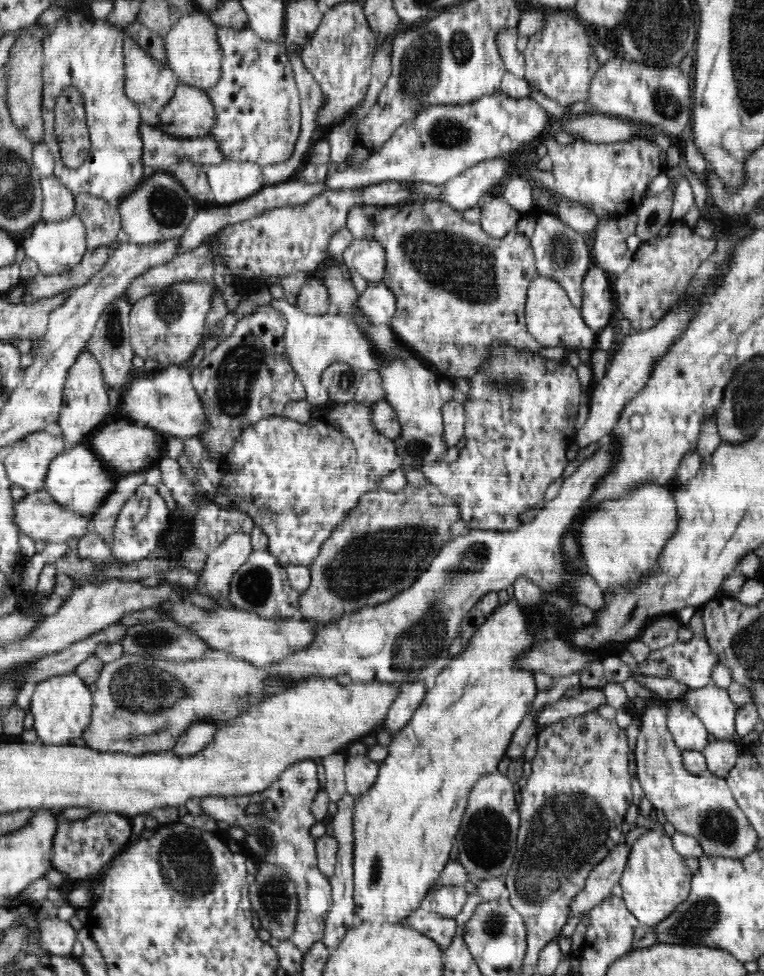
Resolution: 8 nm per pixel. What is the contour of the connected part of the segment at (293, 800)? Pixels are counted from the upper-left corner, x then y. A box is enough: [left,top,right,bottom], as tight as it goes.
[200,760,332,953]

